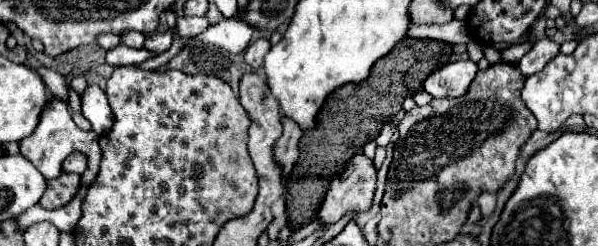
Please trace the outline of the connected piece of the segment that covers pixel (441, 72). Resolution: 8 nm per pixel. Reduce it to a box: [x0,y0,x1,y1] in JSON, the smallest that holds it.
[424,59,478,99]

